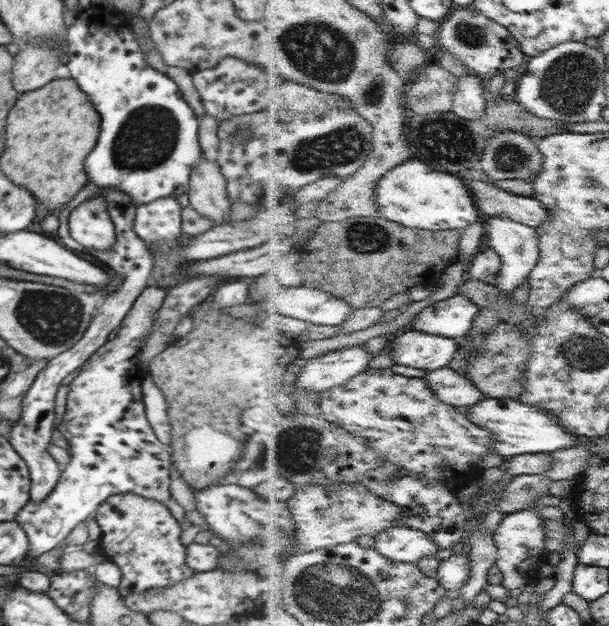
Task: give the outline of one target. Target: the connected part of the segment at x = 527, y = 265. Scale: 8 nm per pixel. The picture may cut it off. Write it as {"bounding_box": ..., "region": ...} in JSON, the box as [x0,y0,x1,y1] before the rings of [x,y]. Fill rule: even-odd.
{"bounding_box":[489,217,542,298],"region":[[[507,217],[489,218],[489,239],[491,247],[497,249],[503,258],[503,268],[499,275],[499,285],[505,291],[505,298],[513,295],[540,263],[542,258],[541,233],[537,227],[523,224],[522,222]]]}

